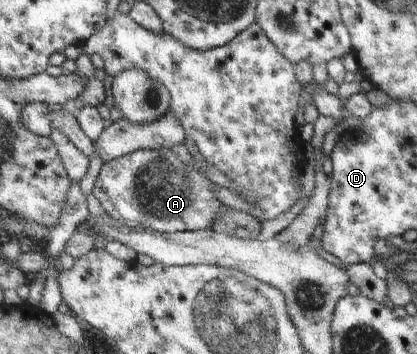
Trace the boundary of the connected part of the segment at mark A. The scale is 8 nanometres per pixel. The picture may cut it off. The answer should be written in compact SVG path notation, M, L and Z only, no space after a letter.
M161 148L158 150L141 150L112 162L103 163L93 189L93 195L99 200L107 216L111 216L120 224L129 227L146 227L170 234L180 231L211 229L214 219L219 214L218 206L221 205L214 198L212 192L214 186L215 184L212 184L195 168L183 164L175 150Z

